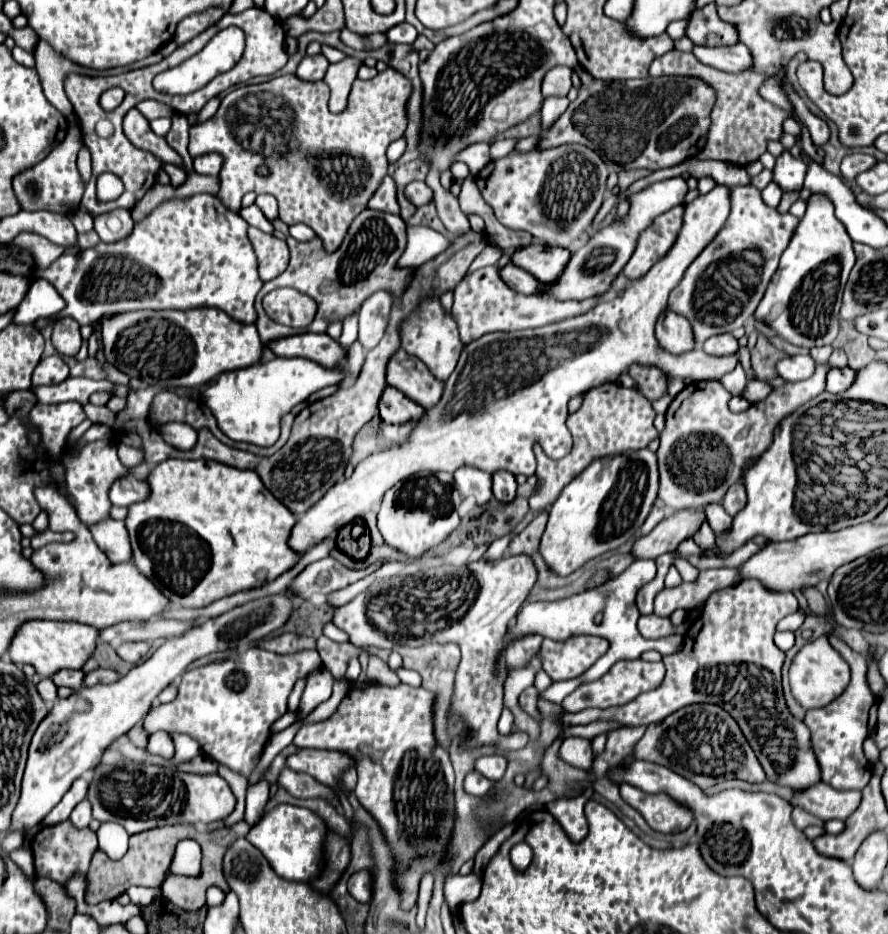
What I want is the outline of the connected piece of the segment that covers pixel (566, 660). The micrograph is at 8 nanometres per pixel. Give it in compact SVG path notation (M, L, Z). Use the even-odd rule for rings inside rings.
M580 634L566 641L544 639L538 655L542 659L542 669L552 681L566 681L588 671L608 648L606 639Z

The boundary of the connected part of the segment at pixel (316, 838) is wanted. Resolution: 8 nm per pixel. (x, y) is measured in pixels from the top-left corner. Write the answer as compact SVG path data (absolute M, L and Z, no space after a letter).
M276 805L272 811L266 811L256 825L250 827L246 839L262 851L270 867L284 879L292 881L310 881L322 869L322 841L326 837L326 823L304 807L294 805Z

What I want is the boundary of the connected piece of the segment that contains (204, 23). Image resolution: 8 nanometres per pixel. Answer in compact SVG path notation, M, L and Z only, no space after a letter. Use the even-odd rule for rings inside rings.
M202 11L202 15L194 13L194 15L186 17L186 19L178 25L176 35L174 35L174 41L176 41L178 45L184 45L186 41L190 41L192 37L196 37L198 33L206 31L206 27L210 27L210 25L214 25L218 19L222 19L222 15L224 15L224 11Z

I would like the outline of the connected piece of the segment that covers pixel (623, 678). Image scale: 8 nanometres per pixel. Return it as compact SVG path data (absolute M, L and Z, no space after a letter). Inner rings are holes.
M634 659L634 661L618 661L616 665L612 665L612 669L602 675L598 681L580 685L574 693L570 693L564 701L562 707L566 707L568 711L572 709L608 709L608 707L620 707L630 703L632 699L636 699L640 693L656 689L662 679L664 679L666 668L663 662L648 662L642 659Z

